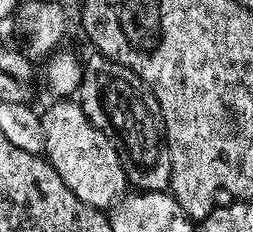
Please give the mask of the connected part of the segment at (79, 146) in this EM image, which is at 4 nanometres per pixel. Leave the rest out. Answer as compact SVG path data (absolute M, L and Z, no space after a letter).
M56 99L48 110L43 110L44 152L46 160L52 164L54 171L90 207L101 211L113 208L125 196L129 188L128 176L120 162L116 148L90 123L90 119L82 111L79 100Z

